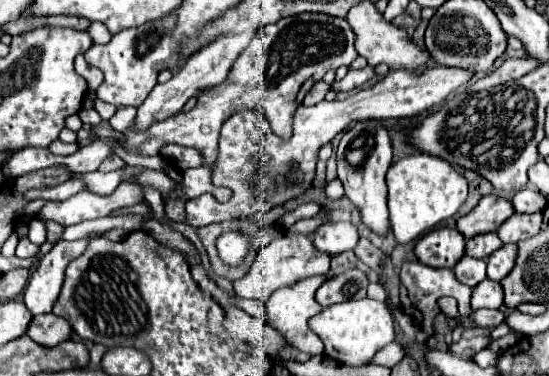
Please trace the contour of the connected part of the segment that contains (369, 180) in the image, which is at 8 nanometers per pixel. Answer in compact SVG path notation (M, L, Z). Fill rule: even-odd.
M362 120L348 128L338 144L338 178L344 184L344 194L360 208L362 222L376 234L386 234L390 228L388 208L386 208L386 170L392 162L392 142L390 132L378 120Z

